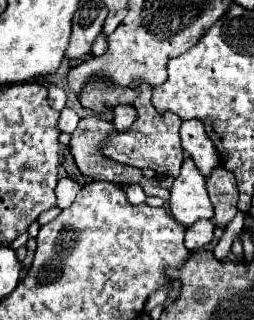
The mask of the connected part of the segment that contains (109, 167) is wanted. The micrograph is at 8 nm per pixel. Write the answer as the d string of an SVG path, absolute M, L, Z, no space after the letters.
M87 117L87 119L81 119L75 133L71 135L71 143L69 143L69 149L71 149L71 155L79 167L79 171L85 175L85 177L91 177L93 181L111 181L115 185L141 185L143 191L147 195L155 195L155 197L161 197L161 199L169 199L169 191L159 187L155 179L147 179L143 177L143 171L137 169L137 167L129 167L129 165L119 165L117 161L109 159L103 155L103 149L101 149L101 143L107 141L107 137L111 133L115 133L115 125L111 121L105 121L101 117Z

